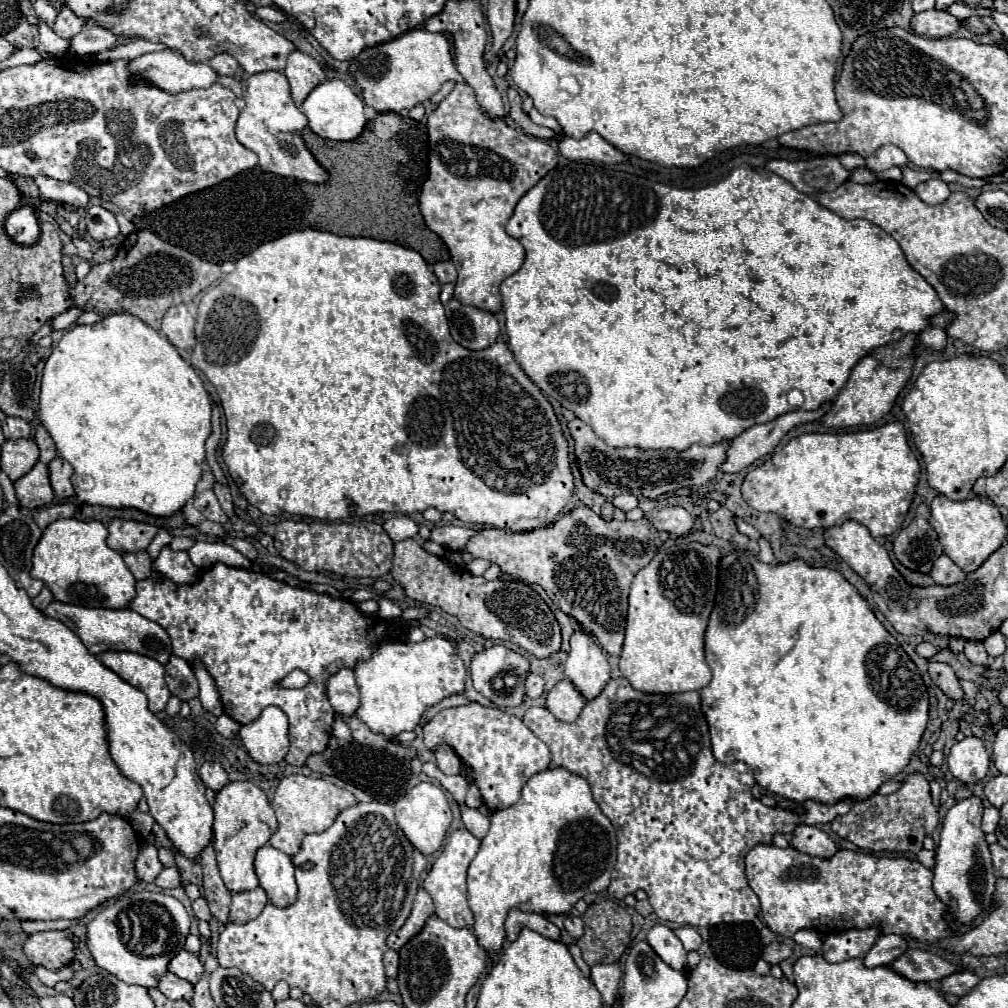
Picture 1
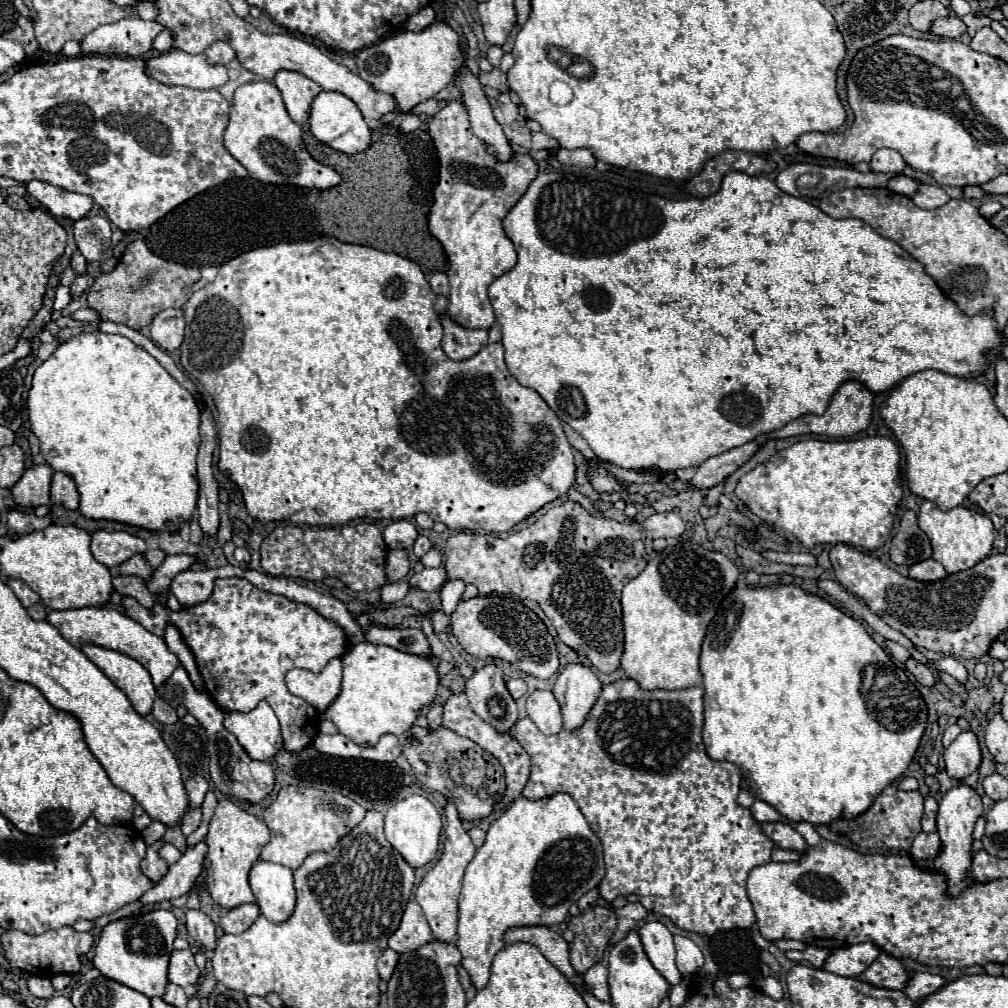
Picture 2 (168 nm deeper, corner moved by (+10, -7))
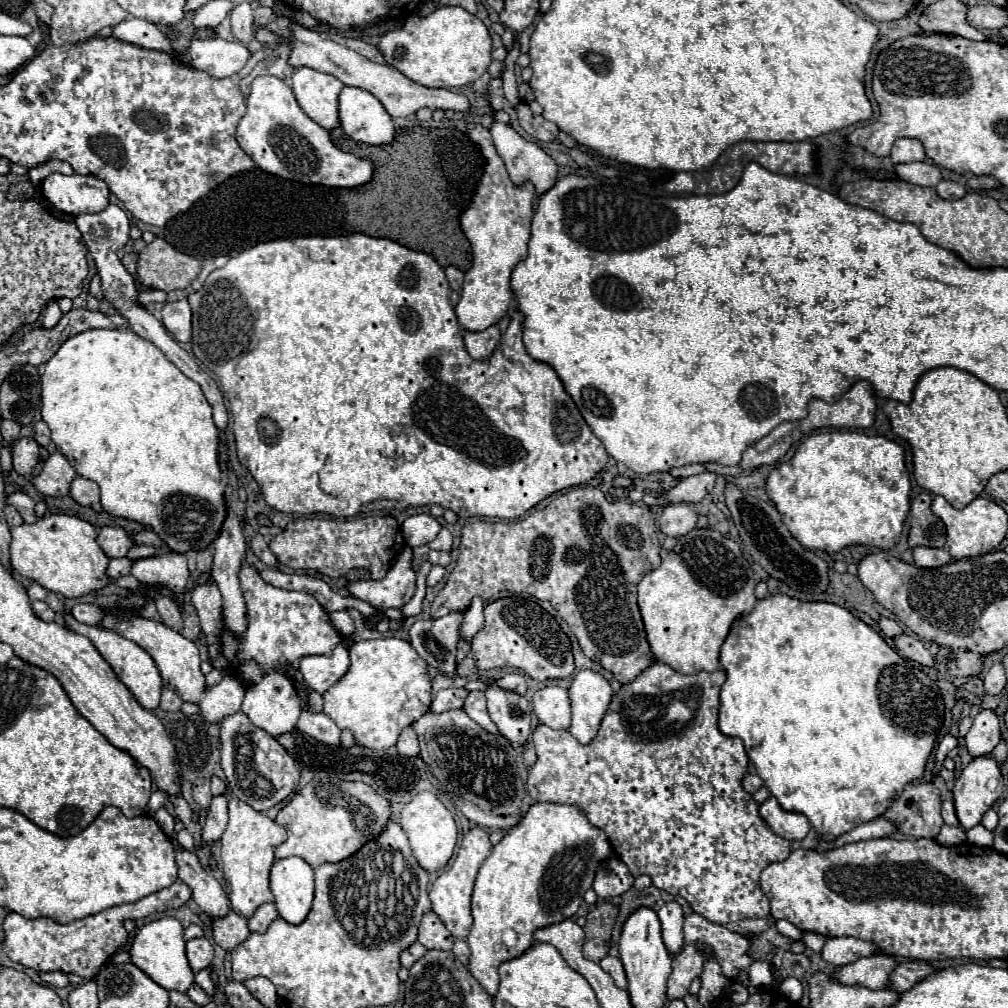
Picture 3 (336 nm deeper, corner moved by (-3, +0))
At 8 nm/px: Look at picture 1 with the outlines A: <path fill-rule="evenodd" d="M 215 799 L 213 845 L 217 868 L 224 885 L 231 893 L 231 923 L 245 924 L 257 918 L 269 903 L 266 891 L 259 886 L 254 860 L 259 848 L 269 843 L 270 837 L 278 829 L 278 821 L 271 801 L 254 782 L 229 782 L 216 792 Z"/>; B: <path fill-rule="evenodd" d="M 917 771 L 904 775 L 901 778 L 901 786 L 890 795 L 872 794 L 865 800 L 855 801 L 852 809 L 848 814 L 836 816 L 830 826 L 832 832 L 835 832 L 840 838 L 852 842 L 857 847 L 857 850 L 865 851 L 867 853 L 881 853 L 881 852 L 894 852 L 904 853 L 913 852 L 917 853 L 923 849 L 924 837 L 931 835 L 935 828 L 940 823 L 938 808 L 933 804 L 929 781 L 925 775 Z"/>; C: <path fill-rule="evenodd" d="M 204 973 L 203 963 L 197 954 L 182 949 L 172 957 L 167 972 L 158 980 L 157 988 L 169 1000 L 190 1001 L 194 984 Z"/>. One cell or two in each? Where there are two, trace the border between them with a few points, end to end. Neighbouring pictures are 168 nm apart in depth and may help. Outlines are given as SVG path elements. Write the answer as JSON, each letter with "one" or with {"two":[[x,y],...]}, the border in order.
{"A":{"two":[[258,885],[252,889],[231,893]]},"B":"one","C":{"two":[[167,972],[170,971],[193,985]]}}

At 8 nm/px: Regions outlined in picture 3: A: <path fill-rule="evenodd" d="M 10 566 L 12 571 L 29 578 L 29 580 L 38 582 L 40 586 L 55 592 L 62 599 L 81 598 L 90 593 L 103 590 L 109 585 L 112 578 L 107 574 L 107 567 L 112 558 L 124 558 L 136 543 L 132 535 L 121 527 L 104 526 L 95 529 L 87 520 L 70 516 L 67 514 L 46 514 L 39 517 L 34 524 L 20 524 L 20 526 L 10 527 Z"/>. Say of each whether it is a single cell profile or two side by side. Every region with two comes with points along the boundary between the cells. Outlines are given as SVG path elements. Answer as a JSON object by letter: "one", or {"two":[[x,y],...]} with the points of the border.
{"A":{"two":[[98,529],[95,538],[96,543],[109,559]]}}

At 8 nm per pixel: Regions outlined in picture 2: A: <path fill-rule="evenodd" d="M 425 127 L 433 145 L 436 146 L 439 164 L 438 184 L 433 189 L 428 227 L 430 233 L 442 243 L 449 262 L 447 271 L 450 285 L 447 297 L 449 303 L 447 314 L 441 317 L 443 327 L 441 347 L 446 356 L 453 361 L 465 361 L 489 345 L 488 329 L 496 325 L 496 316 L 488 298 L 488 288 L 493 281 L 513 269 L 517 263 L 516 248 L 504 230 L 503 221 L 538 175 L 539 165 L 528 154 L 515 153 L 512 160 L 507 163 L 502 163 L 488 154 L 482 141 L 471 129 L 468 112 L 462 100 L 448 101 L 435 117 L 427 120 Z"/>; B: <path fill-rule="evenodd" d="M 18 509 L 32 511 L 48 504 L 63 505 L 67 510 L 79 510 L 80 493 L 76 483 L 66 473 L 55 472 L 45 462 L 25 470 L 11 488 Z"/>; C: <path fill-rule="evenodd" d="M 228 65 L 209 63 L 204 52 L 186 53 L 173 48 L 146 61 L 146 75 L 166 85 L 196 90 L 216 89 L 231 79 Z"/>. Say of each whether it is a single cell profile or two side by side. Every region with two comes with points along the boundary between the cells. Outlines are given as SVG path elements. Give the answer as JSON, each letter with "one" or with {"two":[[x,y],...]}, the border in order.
{"A":{"two":[[446,315],[463,326],[485,328],[487,330]]},"B":{"two":[[54,471],[50,483],[49,499],[51,503]]},"C":"one"}

